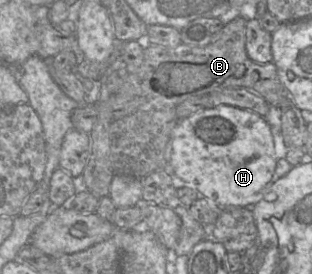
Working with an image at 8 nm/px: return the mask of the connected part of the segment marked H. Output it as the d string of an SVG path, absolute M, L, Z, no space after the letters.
M228 105L204 109L179 124L172 132L169 161L167 166L176 180L195 189L203 198L213 201L218 207L251 208L271 186L277 158L271 129L264 117L249 110Z

